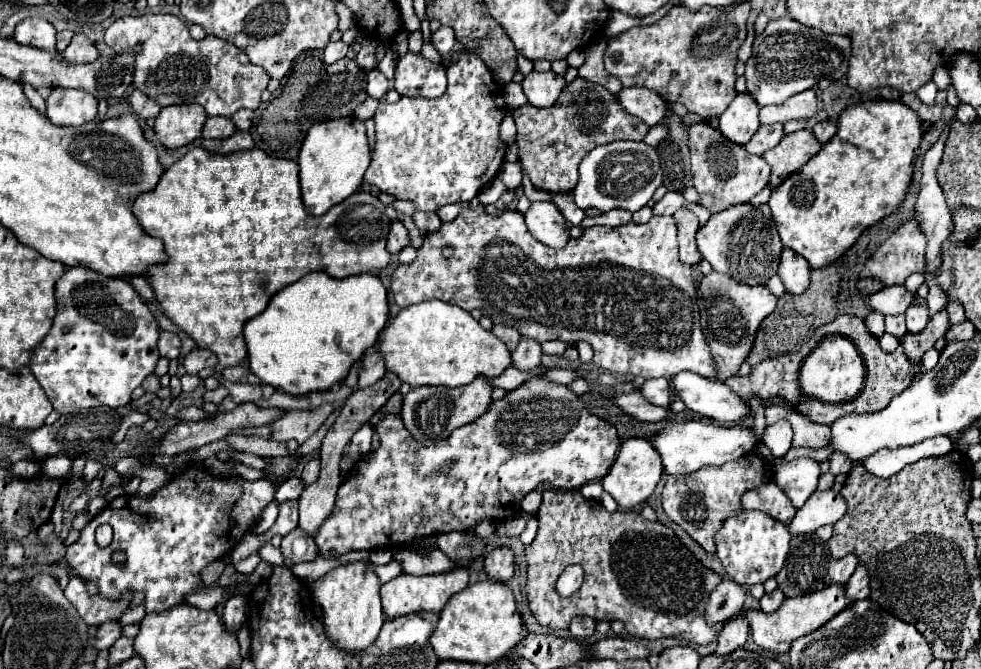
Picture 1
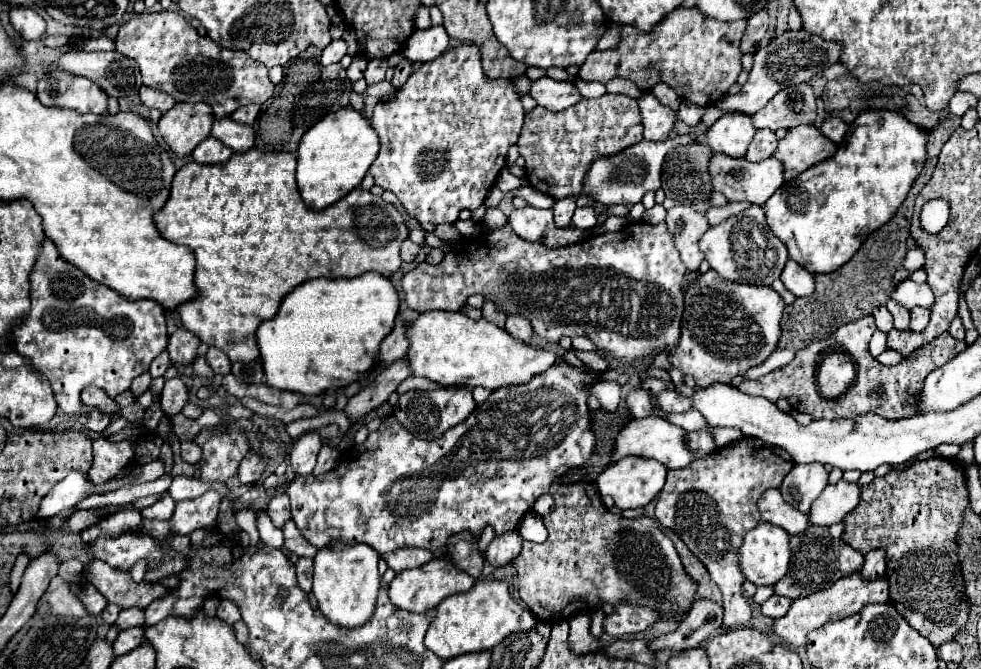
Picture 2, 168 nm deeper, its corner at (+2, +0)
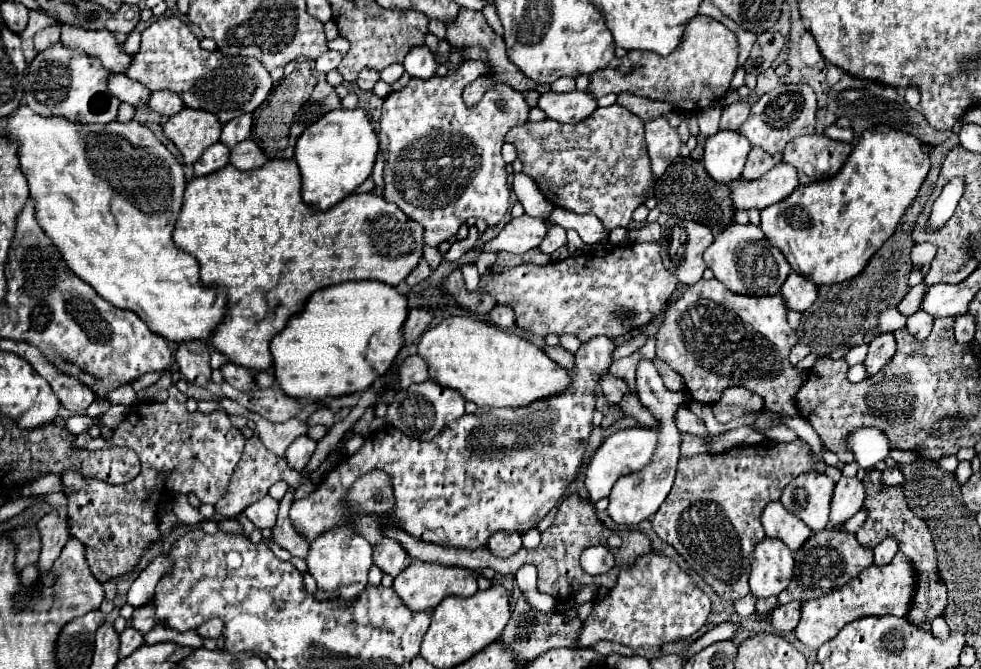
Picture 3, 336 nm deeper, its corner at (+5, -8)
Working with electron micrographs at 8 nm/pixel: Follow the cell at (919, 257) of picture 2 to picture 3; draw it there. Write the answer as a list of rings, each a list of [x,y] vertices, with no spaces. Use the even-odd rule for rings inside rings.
[[[921,243],[921,245],[915,245],[911,249],[913,265],[921,265],[923,267],[933,259],[933,255],[935,255],[935,245],[931,245],[931,243]]]

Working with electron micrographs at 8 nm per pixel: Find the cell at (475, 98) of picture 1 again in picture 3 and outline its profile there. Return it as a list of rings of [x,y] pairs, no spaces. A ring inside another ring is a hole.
[[[465,59],[457,69],[447,75],[431,79],[411,79],[401,91],[393,91],[385,97],[379,123],[379,153],[385,157],[383,179],[385,179],[385,199],[395,203],[407,217],[423,225],[423,243],[437,247],[441,241],[449,241],[457,235],[459,227],[471,217],[483,217],[487,225],[495,225],[503,219],[509,209],[509,185],[505,173],[505,161],[501,157],[501,147],[505,135],[511,127],[523,125],[527,121],[529,107],[523,93],[511,89],[509,85],[491,87],[479,105],[473,109],[465,107],[461,93],[465,85],[485,75],[489,69],[485,61]]]

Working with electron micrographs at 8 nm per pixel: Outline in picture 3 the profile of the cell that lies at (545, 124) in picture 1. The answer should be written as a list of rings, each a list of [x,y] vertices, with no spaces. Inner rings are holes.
[[[619,103],[597,107],[593,117],[587,117],[575,125],[557,123],[553,119],[519,125],[505,135],[505,141],[517,147],[517,157],[523,163],[523,173],[527,173],[537,183],[539,191],[547,197],[549,203],[573,213],[593,213],[603,221],[607,231],[615,227],[627,227],[633,211],[643,203],[643,191],[655,181],[643,139],[643,121],[639,121],[639,117],[623,109]]]

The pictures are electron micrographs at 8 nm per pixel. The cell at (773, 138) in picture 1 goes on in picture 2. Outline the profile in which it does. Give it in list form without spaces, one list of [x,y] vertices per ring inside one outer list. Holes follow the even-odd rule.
[[[760,129],[760,131],[756,131],[756,135],[748,147],[746,159],[748,161],[764,161],[774,153],[776,145],[778,145],[776,135],[770,133],[770,129]]]

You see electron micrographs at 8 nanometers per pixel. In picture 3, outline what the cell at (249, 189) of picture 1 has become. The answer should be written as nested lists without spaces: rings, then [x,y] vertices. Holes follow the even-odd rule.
[[[269,159],[265,165],[261,165],[259,169],[249,169],[249,171],[239,171],[233,165],[227,165],[221,171],[215,171],[211,175],[203,175],[203,177],[193,177],[187,187],[185,187],[185,195],[183,195],[183,207],[181,213],[177,217],[177,223],[173,227],[173,243],[177,249],[191,253],[201,267],[201,283],[207,287],[215,287],[215,289],[223,289],[227,293],[227,317],[221,319],[221,323],[215,327],[215,331],[209,337],[209,345],[213,349],[217,349],[219,353],[223,353],[225,357],[229,357],[231,363],[235,365],[243,365],[245,369],[251,369],[253,373],[257,371],[265,371],[267,367],[271,367],[271,353],[269,353],[269,341],[281,331],[285,329],[287,321],[291,315],[295,315],[297,311],[303,309],[305,301],[309,299],[309,295],[317,289],[329,287],[329,285],[337,285],[343,281],[359,281],[359,279],[375,279],[387,285],[397,285],[399,281],[403,281],[411,269],[417,265],[419,257],[423,255],[423,227],[417,225],[415,221],[411,221],[405,213],[399,211],[397,205],[387,203],[383,197],[379,195],[371,195],[371,193],[351,193],[347,195],[343,201],[339,201],[335,207],[327,209],[327,211],[315,211],[309,209],[299,195],[299,183],[301,183],[301,173],[295,161],[287,161],[287,159]]]

